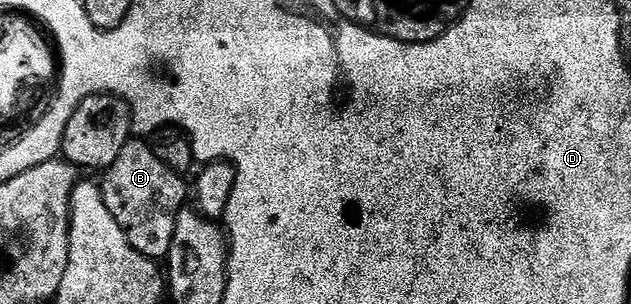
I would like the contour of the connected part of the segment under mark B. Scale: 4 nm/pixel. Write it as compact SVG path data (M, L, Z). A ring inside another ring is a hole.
M140 138L129 140L126 146L122 146L122 154L114 158L114 166L104 169L102 179L99 181L102 190L102 198L106 202L106 210L114 214L114 222L122 226L130 246L138 250L146 258L160 262L167 257L170 250L170 242L174 242L174 226L178 222L178 214L185 211L184 199L189 199L190 188L184 185L185 177L177 173L170 166L162 162L154 154L148 142Z

